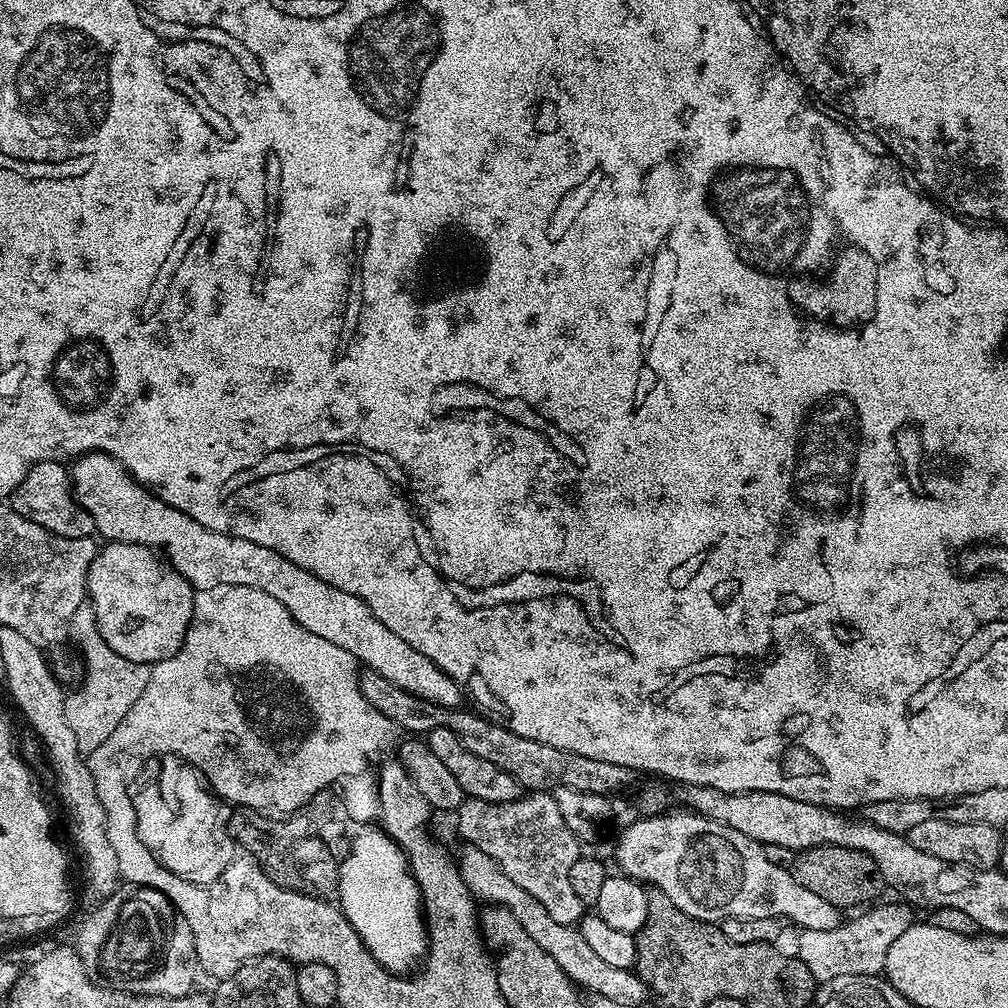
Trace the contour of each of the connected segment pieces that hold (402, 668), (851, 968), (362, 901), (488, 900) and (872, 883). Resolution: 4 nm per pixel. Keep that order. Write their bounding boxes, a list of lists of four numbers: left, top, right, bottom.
[[70,452,466,708],[798,902,914,982],[342,816,430,976],[458,846,649,1006],[790,844,886,910]]

